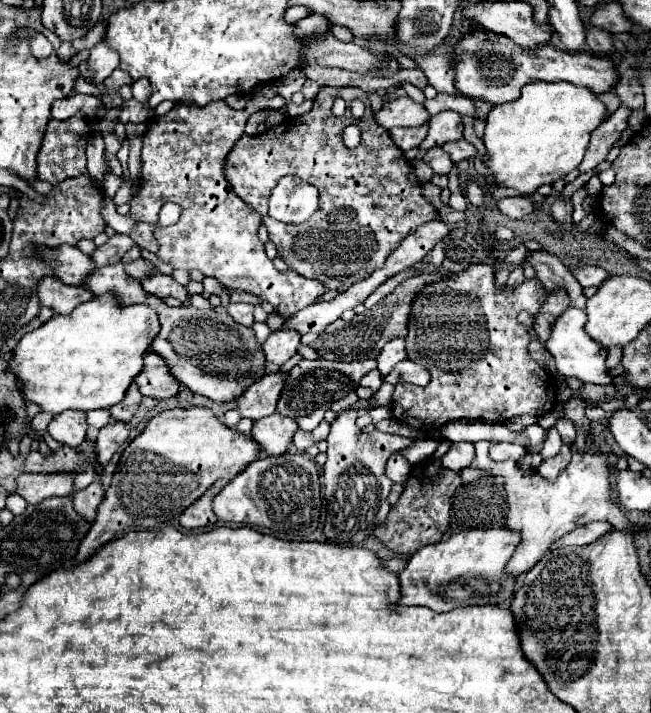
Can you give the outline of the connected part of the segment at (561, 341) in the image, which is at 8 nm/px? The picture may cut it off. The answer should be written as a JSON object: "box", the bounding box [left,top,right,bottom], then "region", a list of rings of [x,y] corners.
{"box":[546,307,614,385],"region":[[[568,307],[558,321],[552,325],[552,335],[550,341],[546,343],[546,349],[552,353],[556,367],[558,367],[558,383],[564,383],[570,377],[576,377],[584,383],[602,383],[602,385],[610,385],[614,383],[614,377],[610,373],[610,369],[606,367],[606,357],[608,357],[608,349],[602,349],[602,345],[598,345],[598,341],[594,341],[586,331],[586,313],[582,309],[574,309]]]}

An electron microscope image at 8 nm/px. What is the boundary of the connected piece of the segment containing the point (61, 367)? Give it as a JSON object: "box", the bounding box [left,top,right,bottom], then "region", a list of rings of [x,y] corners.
{"box":[10,295,158,415],"region":[[[98,295],[78,305],[70,315],[54,315],[40,329],[26,333],[10,367],[24,381],[24,395],[58,415],[68,409],[92,411],[120,403],[134,377],[144,367],[144,353],[158,335],[158,313],[148,305],[118,305],[114,295]]]}

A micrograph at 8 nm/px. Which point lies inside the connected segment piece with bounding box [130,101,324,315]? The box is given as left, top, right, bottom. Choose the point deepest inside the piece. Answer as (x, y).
(184, 151)

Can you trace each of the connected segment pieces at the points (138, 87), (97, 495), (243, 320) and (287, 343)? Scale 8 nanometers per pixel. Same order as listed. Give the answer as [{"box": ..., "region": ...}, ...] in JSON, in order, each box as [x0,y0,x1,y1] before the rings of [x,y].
[{"box":[132,77,152,103],"region":[[[146,77],[138,79],[134,85],[132,85],[132,93],[134,93],[134,99],[140,101],[140,103],[146,103],[150,93],[152,93],[152,87],[150,87],[150,81],[146,81]]]},{"box":[72,481,104,521],"region":[[[94,481],[90,487],[74,493],[72,499],[74,499],[76,511],[78,511],[86,521],[94,521],[96,511],[98,511],[98,505],[100,505],[102,499],[104,499],[102,483],[100,483],[100,481]]]},{"box":[228,303,254,327],"region":[[[230,303],[228,305],[228,313],[234,317],[234,321],[240,325],[246,325],[246,327],[252,327],[252,323],[254,323],[252,311],[254,311],[254,305],[250,305],[250,303]]]},{"box":[262,329,300,365],"region":[[[282,329],[282,331],[272,331],[270,337],[264,341],[262,349],[264,349],[266,361],[284,365],[298,351],[298,345],[300,345],[300,333]]]}]

